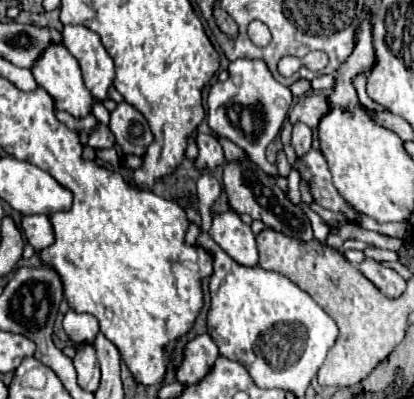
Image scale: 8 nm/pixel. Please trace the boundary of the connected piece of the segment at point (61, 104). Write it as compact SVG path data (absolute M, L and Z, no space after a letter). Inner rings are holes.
M62 42L48 44L30 70L32 70L38 86L42 86L52 98L56 98L56 106L60 110L66 110L66 112L70 112L72 116L78 116L78 118L84 118L84 116L90 114L92 94L88 92L88 88L82 82L78 60L74 60L74 56L70 56L68 48Z

